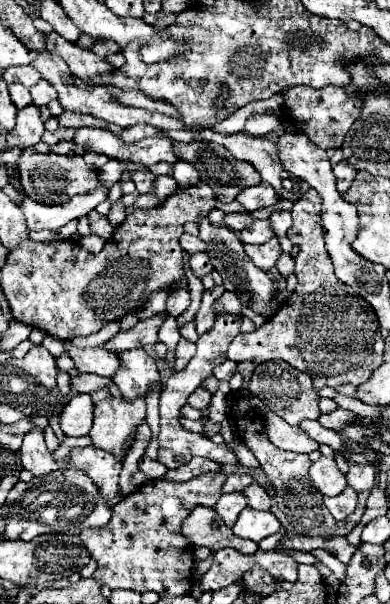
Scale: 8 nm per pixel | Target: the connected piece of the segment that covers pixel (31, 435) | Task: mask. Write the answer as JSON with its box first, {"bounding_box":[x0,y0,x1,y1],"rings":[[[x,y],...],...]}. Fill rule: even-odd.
{"bounding_box":[20,428,60,476],"rings":[[[34,428],[32,432],[28,432],[24,436],[22,448],[20,448],[20,458],[22,458],[22,466],[26,470],[32,472],[32,476],[46,476],[54,470],[60,470],[60,466],[52,460],[50,450],[44,444],[44,434],[42,430]]]}

